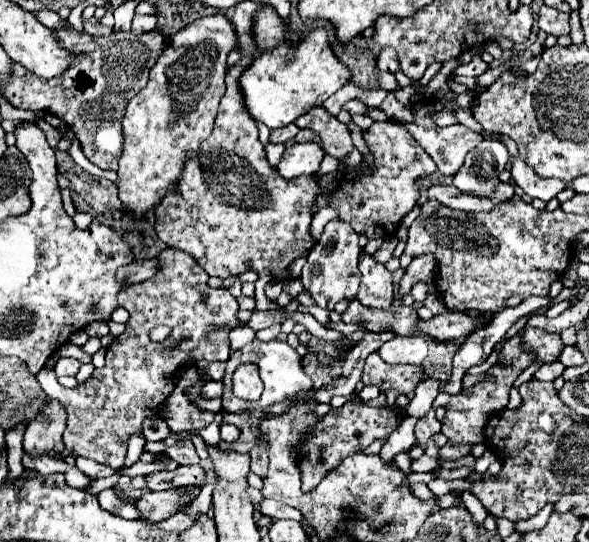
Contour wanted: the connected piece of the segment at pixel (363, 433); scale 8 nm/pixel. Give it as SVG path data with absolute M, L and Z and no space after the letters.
M354 401L344 403L338 409L332 409L322 417L322 425L318 425L318 433L314 433L314 441L310 441L310 449L306 449L306 459L302 461L302 489L308 493L318 487L324 479L326 471L338 467L348 455L364 451L372 441L380 437L388 437L400 425L402 413L388 407L366 407Z

